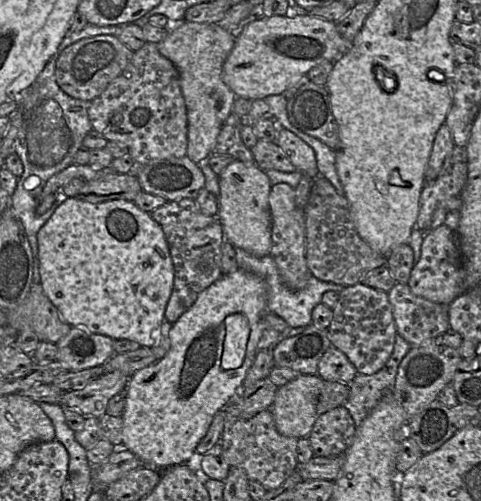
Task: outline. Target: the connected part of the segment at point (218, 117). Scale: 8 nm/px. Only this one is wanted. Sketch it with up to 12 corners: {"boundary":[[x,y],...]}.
{"boundary":[[175,23],[158,51],[177,68],[187,156],[209,158],[236,95],[222,80],[235,37]]}

